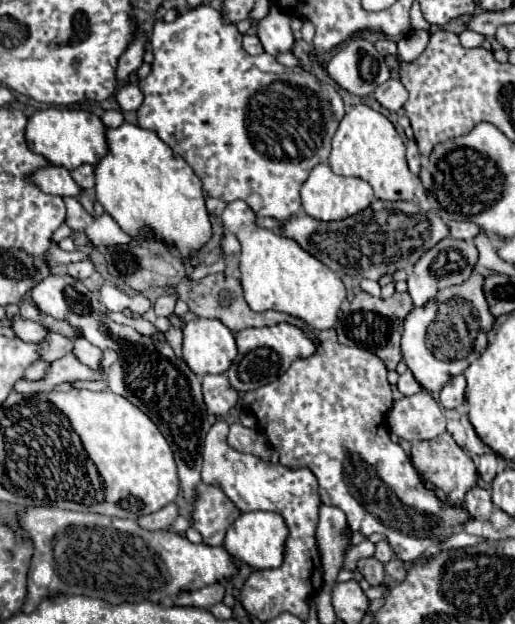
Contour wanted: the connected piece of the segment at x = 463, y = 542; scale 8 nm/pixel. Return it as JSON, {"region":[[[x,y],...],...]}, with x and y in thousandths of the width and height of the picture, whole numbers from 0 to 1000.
{"region":[[[883,854],[883,861],[872,861],[868,867],[860,867],[856,880],[872,880],[872,877],[907,877],[907,873],[926,873],[926,870],[938,870],[938,861],[926,861],[926,857],[911,857],[911,854]]]}

